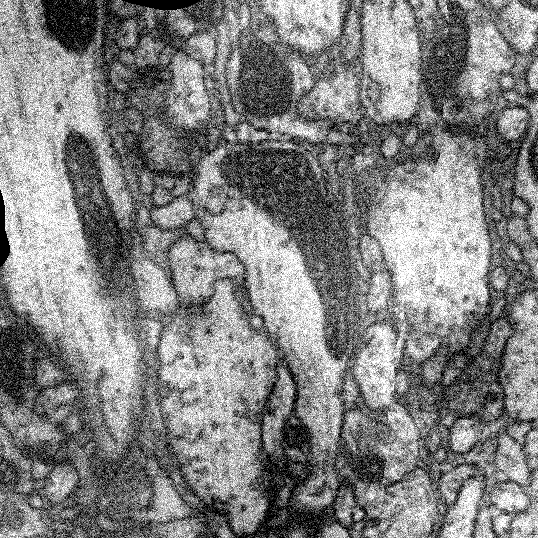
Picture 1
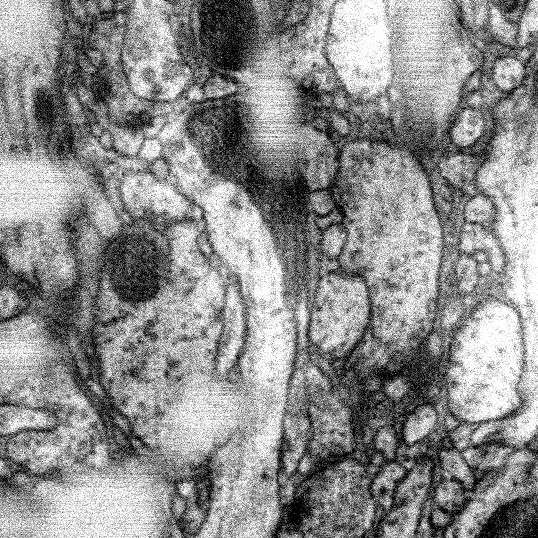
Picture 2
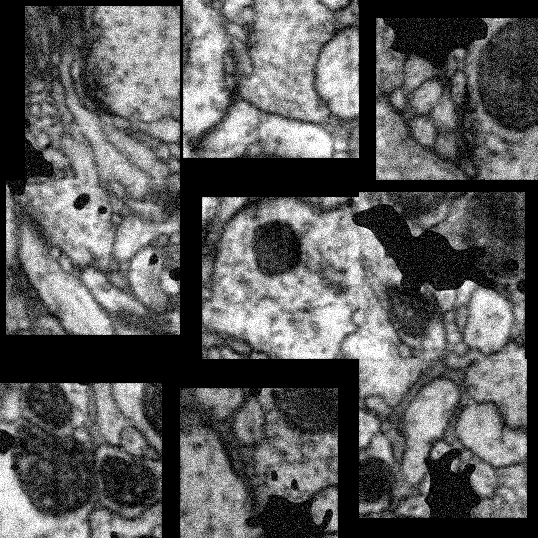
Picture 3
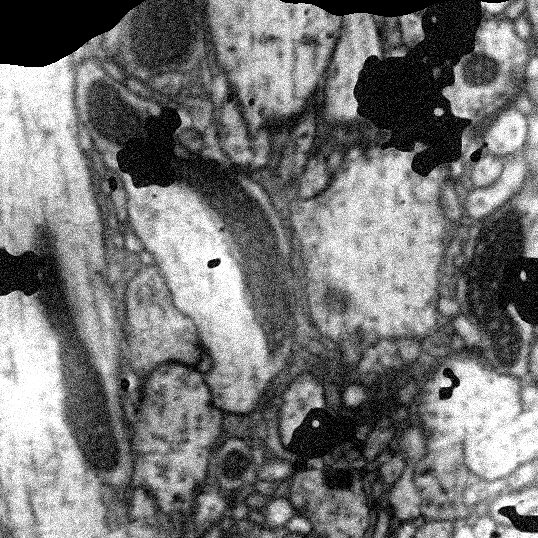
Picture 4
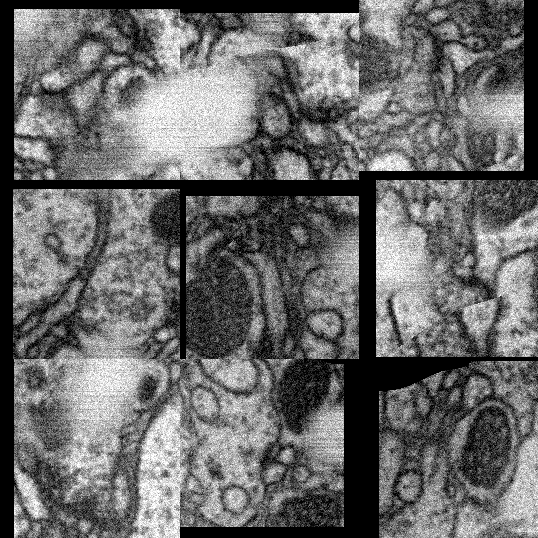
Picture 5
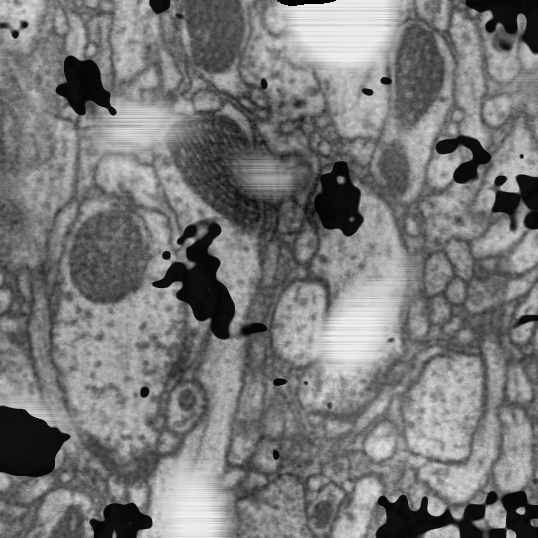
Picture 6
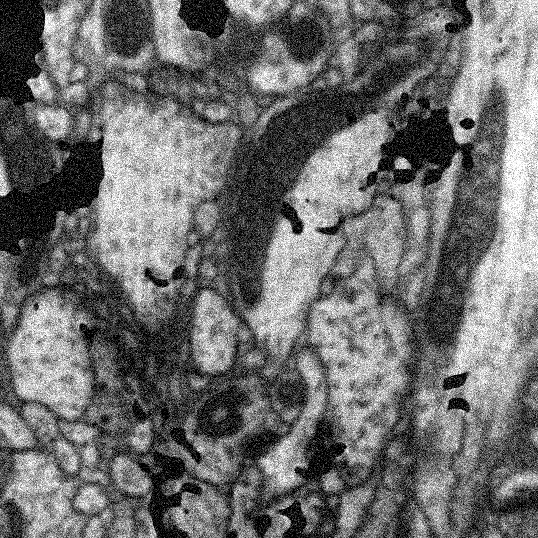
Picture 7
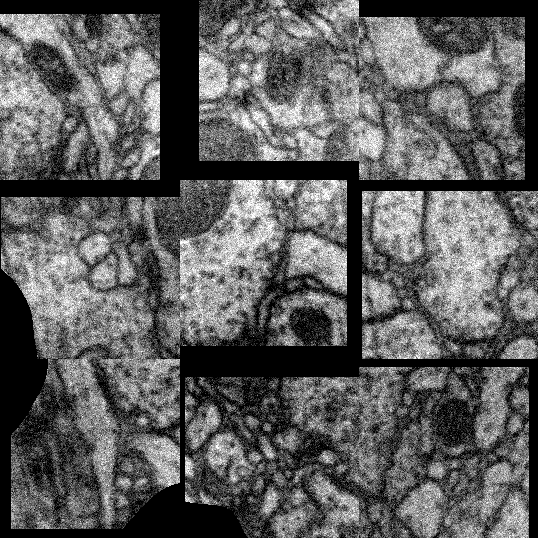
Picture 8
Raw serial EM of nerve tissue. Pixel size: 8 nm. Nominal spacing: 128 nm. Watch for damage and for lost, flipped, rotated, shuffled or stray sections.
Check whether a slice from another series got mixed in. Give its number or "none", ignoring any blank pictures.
none

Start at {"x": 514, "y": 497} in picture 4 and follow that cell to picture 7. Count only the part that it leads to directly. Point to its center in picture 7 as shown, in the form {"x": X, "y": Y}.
{"x": 16, "y": 433}

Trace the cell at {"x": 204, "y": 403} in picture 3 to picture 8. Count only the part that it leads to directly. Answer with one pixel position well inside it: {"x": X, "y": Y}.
{"x": 450, "y": 102}

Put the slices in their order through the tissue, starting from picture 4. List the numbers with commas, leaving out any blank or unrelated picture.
4, 7, 1, 2, 6, 5, 8, 3

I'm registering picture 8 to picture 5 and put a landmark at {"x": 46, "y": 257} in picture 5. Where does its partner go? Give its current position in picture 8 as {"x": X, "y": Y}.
{"x": 204, "y": 323}

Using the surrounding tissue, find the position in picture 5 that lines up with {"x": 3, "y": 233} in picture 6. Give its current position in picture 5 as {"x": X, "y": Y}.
{"x": 316, "y": 290}

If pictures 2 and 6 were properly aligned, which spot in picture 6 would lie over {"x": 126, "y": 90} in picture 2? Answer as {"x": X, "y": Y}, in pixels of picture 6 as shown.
{"x": 112, "y": 87}

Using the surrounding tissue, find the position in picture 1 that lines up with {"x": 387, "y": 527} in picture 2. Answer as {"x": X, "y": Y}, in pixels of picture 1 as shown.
{"x": 451, "y": 530}

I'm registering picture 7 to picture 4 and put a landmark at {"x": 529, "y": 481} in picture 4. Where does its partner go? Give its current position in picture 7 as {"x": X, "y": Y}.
{"x": 27, "y": 416}

